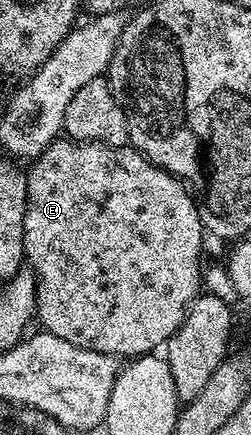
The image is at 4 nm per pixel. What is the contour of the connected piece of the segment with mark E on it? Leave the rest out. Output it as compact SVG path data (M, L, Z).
M59 139L51 143L31 165L34 166L26 173L28 207L24 215L24 247L26 248L24 257L36 282L36 321L42 324L39 326L45 332L56 335L76 347L84 347L88 351L100 351L104 355L112 355L119 359L133 359L161 350L171 335L182 326L190 304L194 302L195 297L199 296L203 288L204 230L198 214L195 194L179 177L174 177L160 166L152 164L144 154L126 145L104 145L101 141Z

